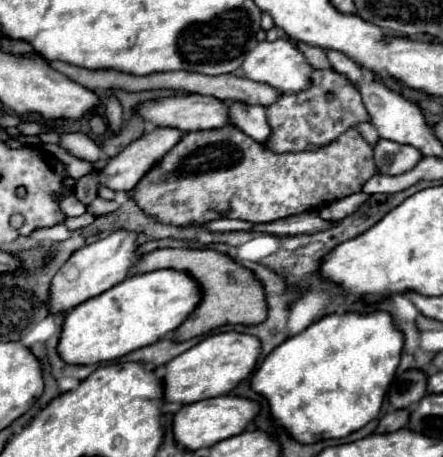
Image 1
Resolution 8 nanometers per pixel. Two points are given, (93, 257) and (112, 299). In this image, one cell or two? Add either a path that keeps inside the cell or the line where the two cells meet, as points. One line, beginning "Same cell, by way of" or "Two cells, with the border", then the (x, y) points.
Two cells, with the border (83, 302), (86, 302), (89, 298), (99, 296), (99, 294), (106, 292), (109, 288), (113, 288), (115, 284), (123, 282), (125, 278), (132, 275)

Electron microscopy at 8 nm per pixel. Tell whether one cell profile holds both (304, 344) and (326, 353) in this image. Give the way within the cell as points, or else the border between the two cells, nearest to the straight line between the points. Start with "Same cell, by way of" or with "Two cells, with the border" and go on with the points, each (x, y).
Same cell, by way of (322, 353)

